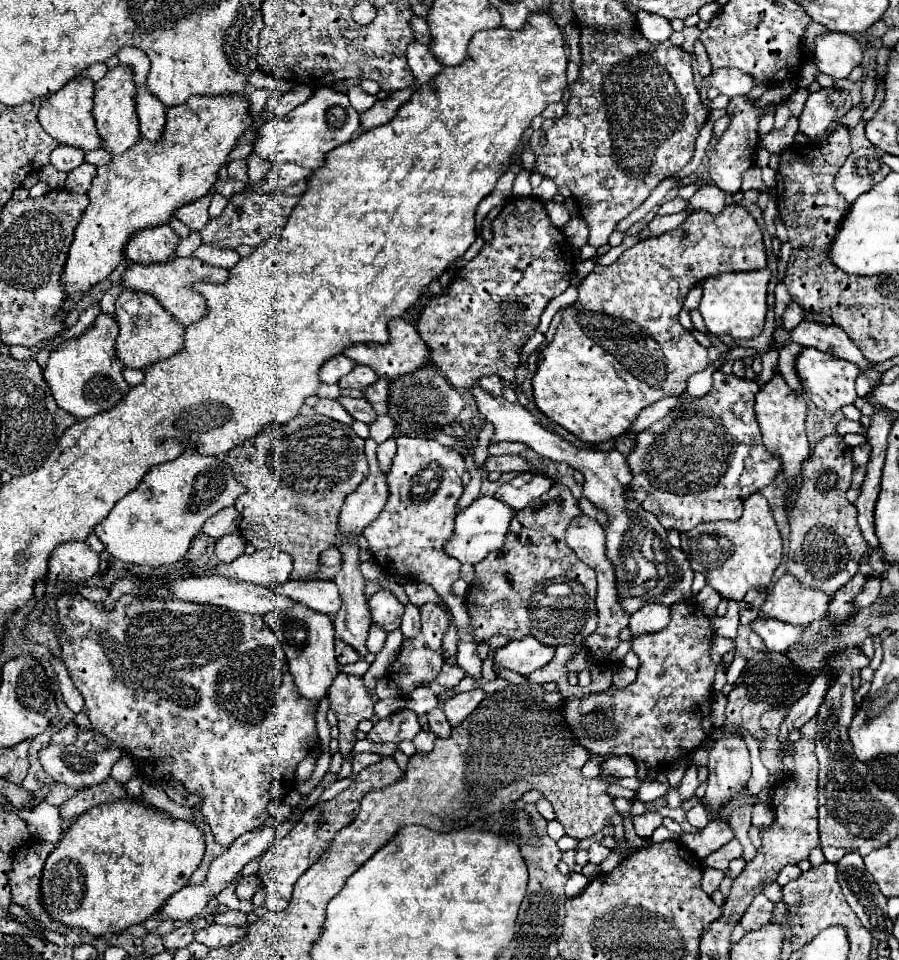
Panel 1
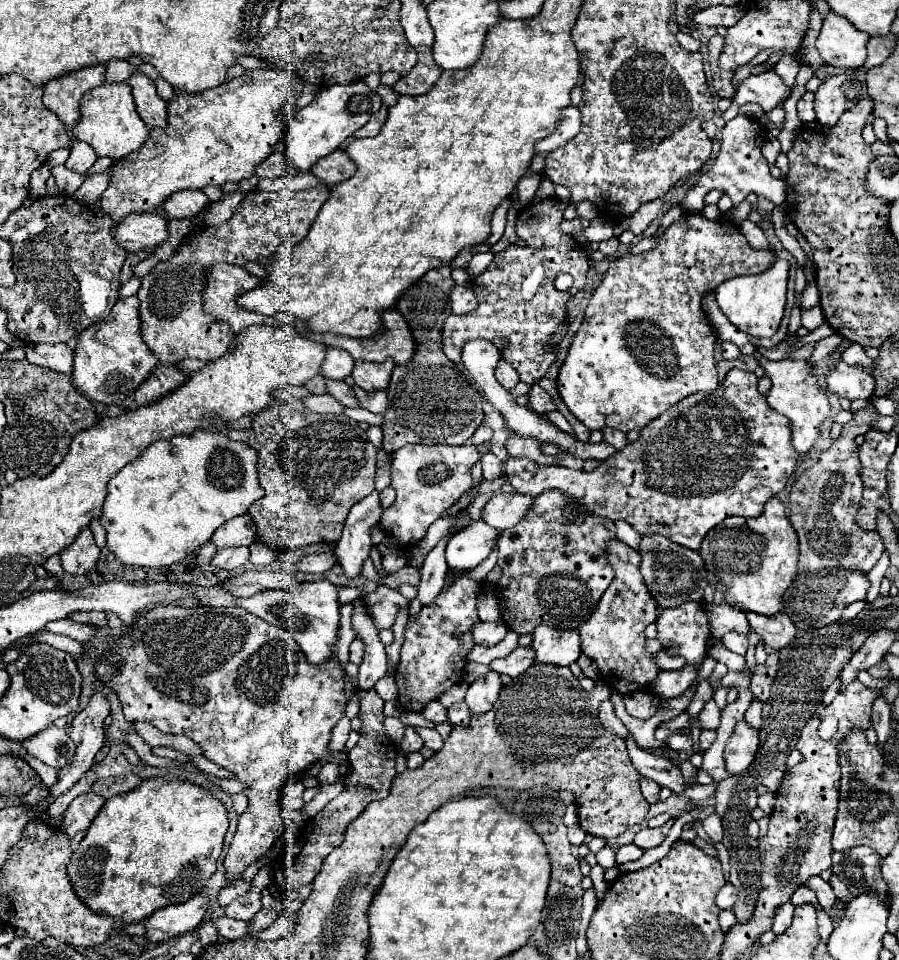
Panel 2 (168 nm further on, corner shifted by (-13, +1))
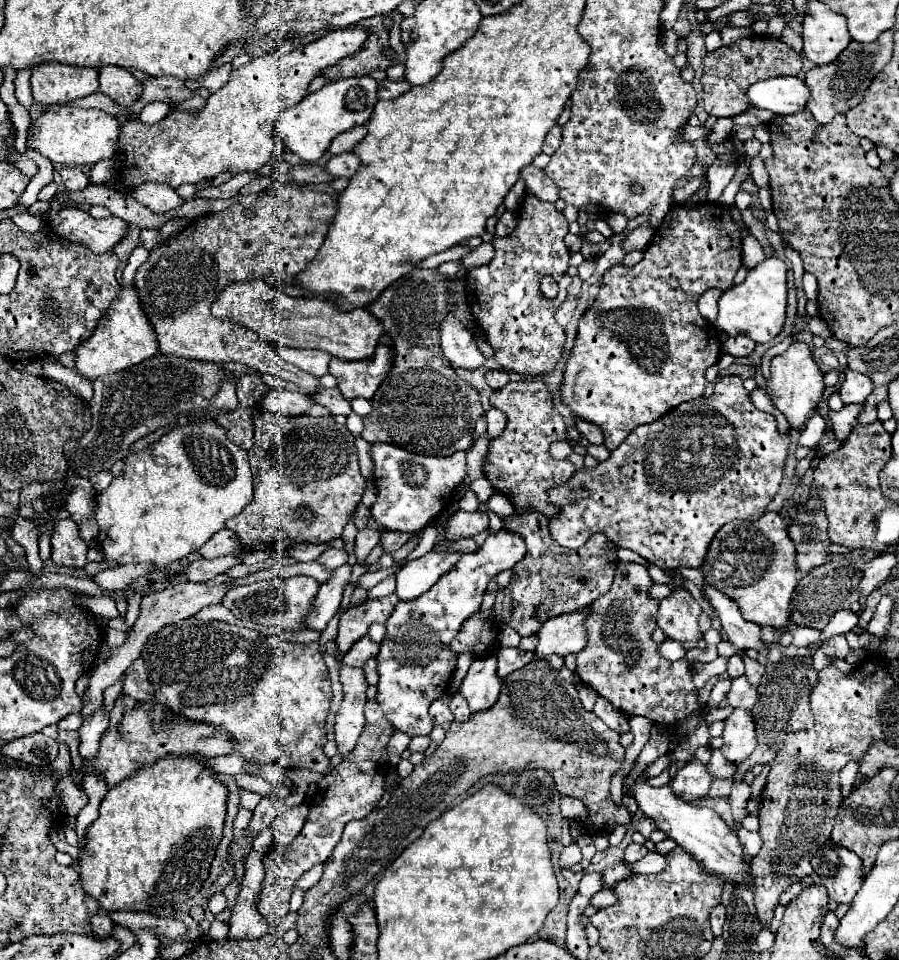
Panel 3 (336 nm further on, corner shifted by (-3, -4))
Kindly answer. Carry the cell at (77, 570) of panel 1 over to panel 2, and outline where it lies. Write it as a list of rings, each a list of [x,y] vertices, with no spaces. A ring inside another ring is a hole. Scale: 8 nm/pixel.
[[[83,530],[73,544],[69,544],[61,552],[61,566],[67,574],[85,574],[89,572],[97,560],[99,560],[101,550],[97,548],[91,530]]]

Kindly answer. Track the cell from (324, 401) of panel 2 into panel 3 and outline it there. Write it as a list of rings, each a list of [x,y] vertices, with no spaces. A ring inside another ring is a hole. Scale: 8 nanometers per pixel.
[[[271,389],[261,401],[263,411],[273,415],[289,415],[289,417],[303,415],[303,411],[311,405],[313,401],[307,395],[293,393],[289,389]]]

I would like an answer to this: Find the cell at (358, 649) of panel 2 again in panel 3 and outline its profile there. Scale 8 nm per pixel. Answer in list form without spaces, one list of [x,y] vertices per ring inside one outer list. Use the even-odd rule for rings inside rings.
[[[365,635],[349,649],[347,655],[343,655],[343,663],[349,667],[363,667],[371,657],[377,657],[377,653],[379,653],[379,645],[373,643],[369,635]]]

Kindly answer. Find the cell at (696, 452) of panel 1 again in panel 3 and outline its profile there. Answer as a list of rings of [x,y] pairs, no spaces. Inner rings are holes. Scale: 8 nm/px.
[[[727,375],[715,385],[711,397],[681,403],[675,411],[669,411],[657,421],[639,425],[615,451],[611,451],[607,461],[599,463],[595,469],[577,471],[567,487],[555,487],[555,491],[549,493],[555,503],[567,503],[579,487],[587,487],[591,497],[583,499],[583,503],[575,503],[575,507],[567,507],[559,519],[551,519],[551,535],[561,547],[579,549],[593,533],[603,533],[617,547],[631,549],[661,569],[699,569],[705,561],[709,543],[725,523],[733,519],[757,521],[767,511],[767,505],[781,485],[787,449],[789,435],[777,431],[775,417],[759,411],[751,403],[741,377]]]

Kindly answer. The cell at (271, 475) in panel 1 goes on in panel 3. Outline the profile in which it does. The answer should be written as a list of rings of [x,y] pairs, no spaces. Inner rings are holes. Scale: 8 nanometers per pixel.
[[[255,411],[255,445],[249,453],[249,467],[253,473],[255,495],[253,501],[235,517],[227,519],[227,529],[237,533],[245,551],[273,551],[285,553],[297,543],[327,543],[339,539],[349,523],[355,507],[361,503],[365,479],[359,473],[357,447],[353,433],[339,425],[333,417],[281,417]]]

